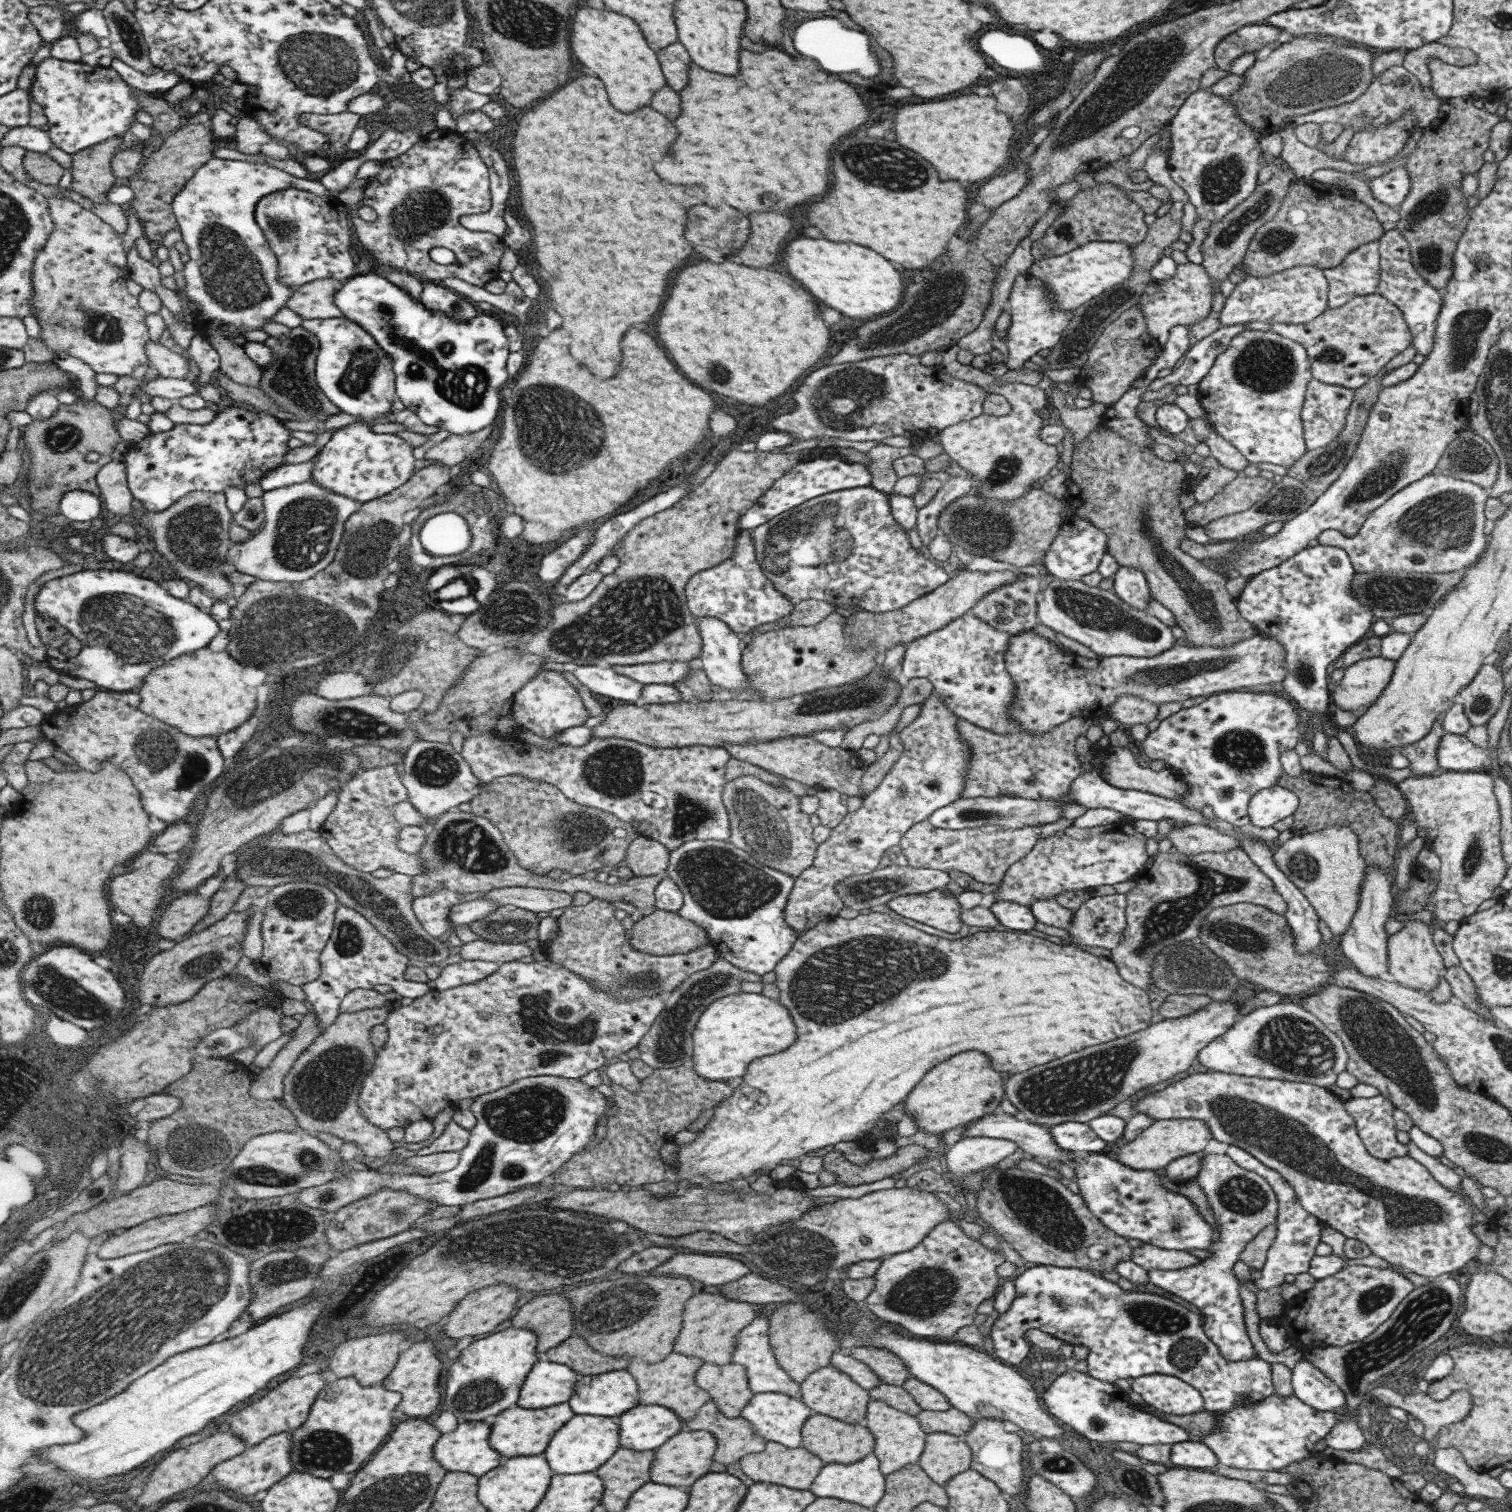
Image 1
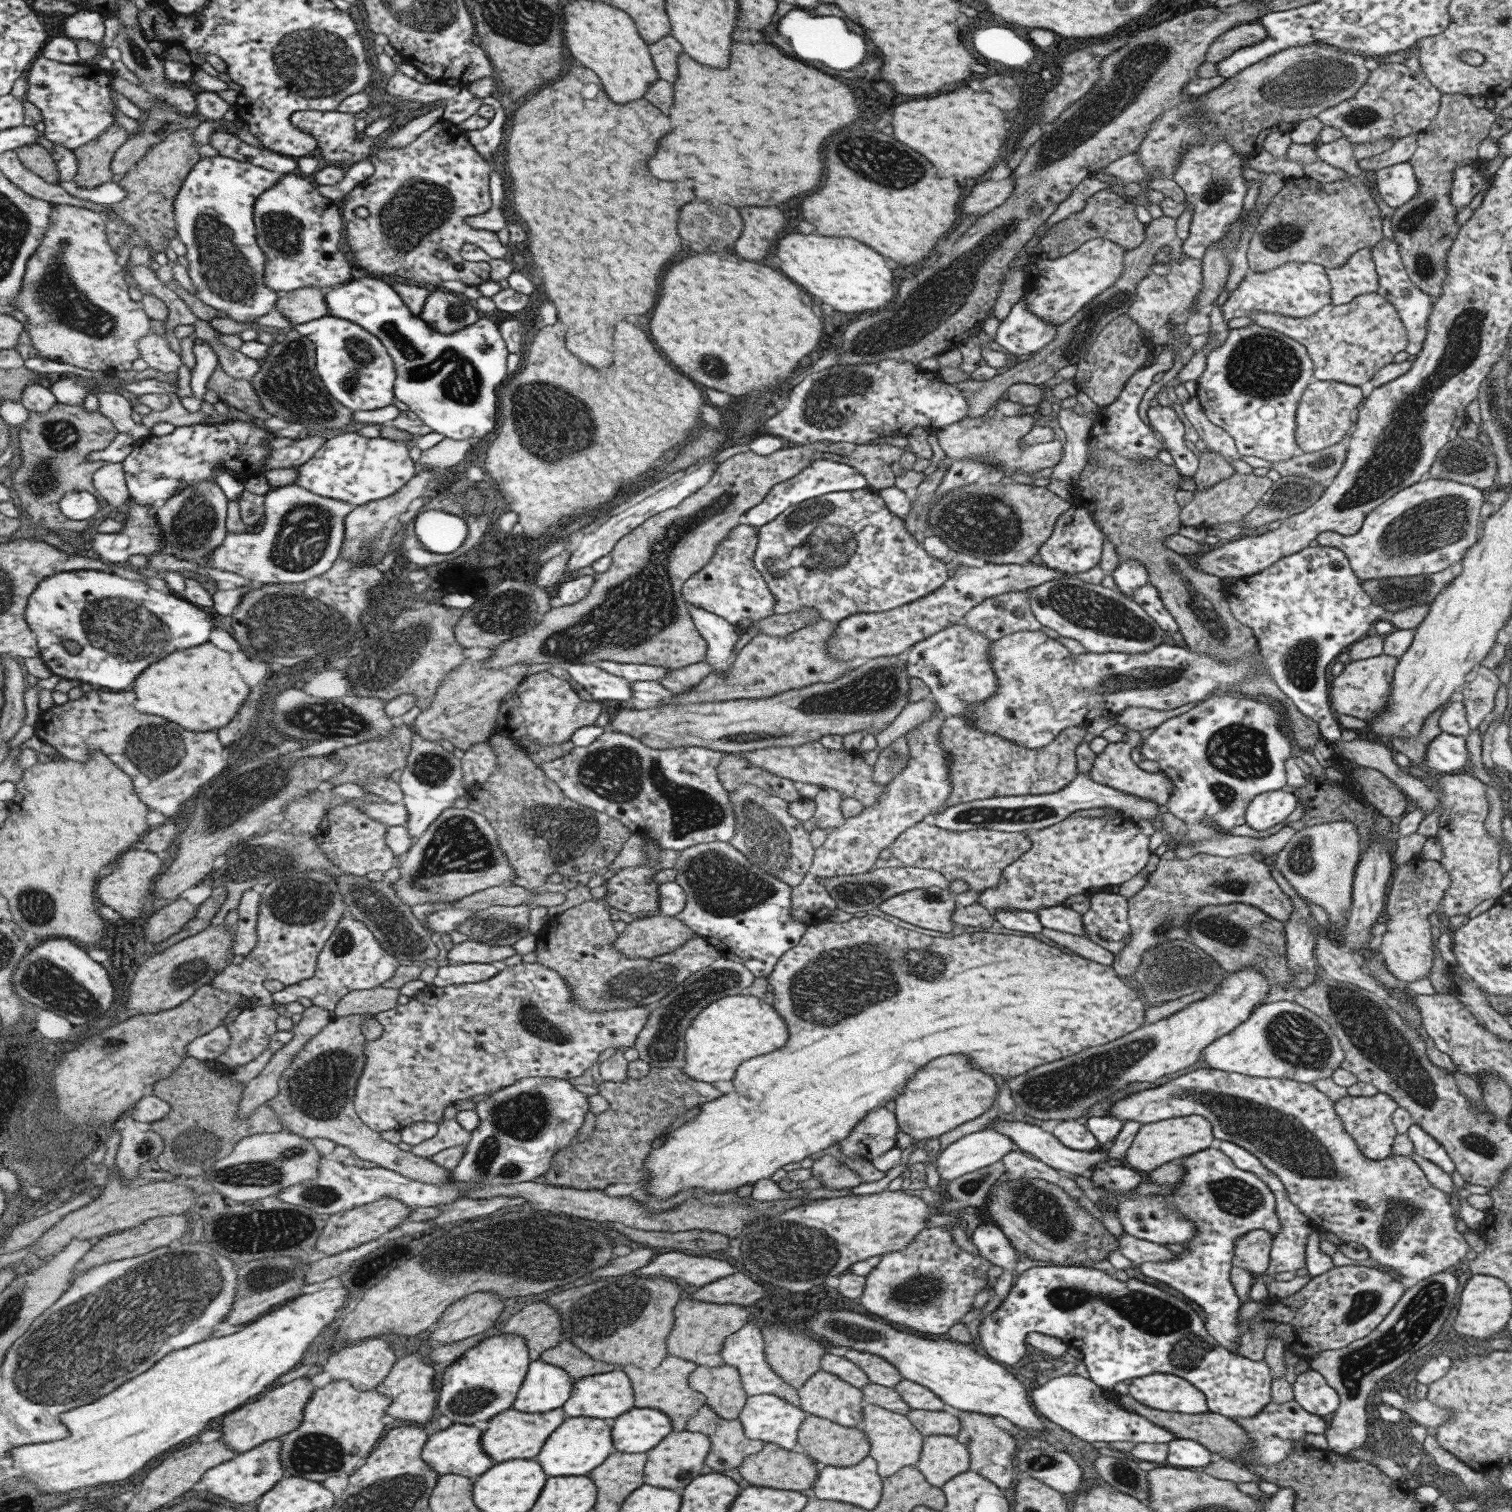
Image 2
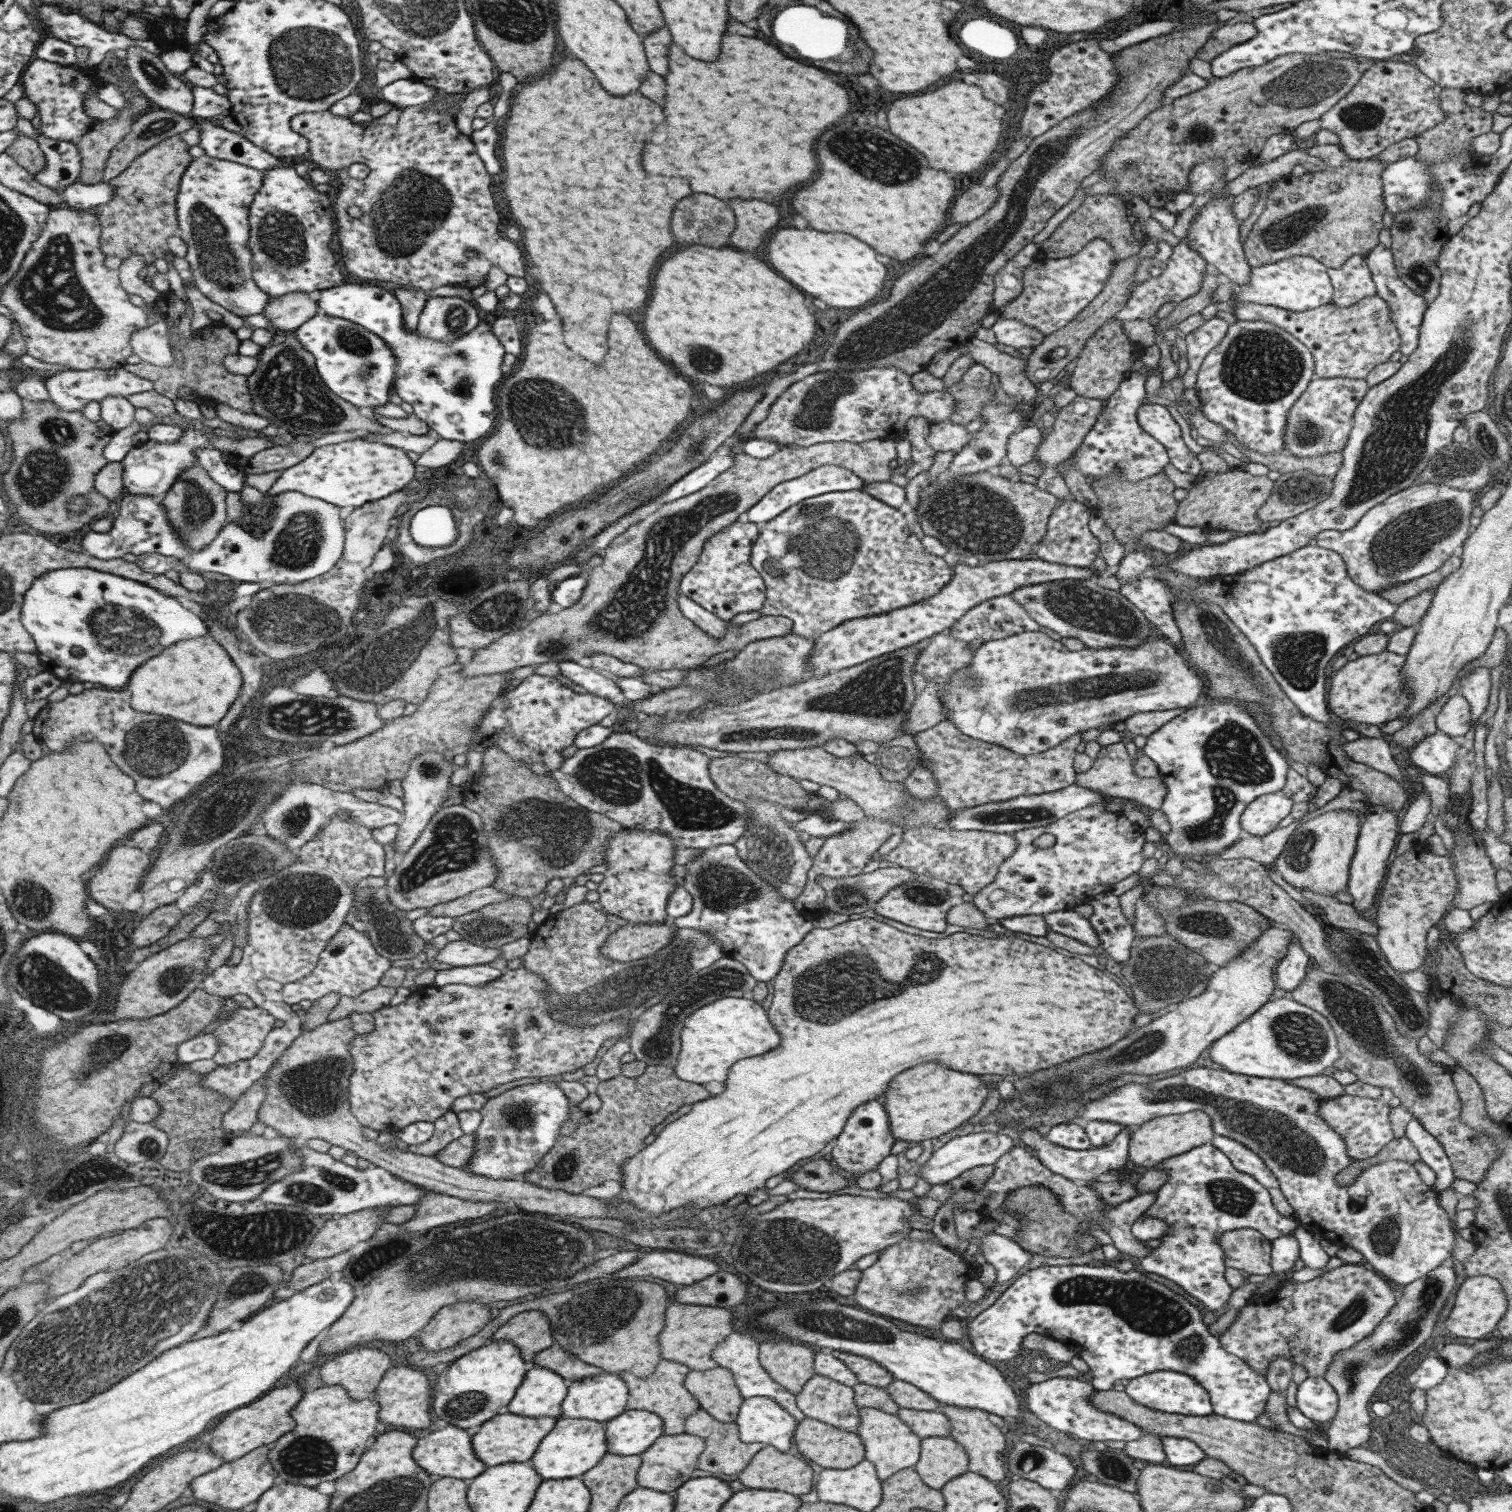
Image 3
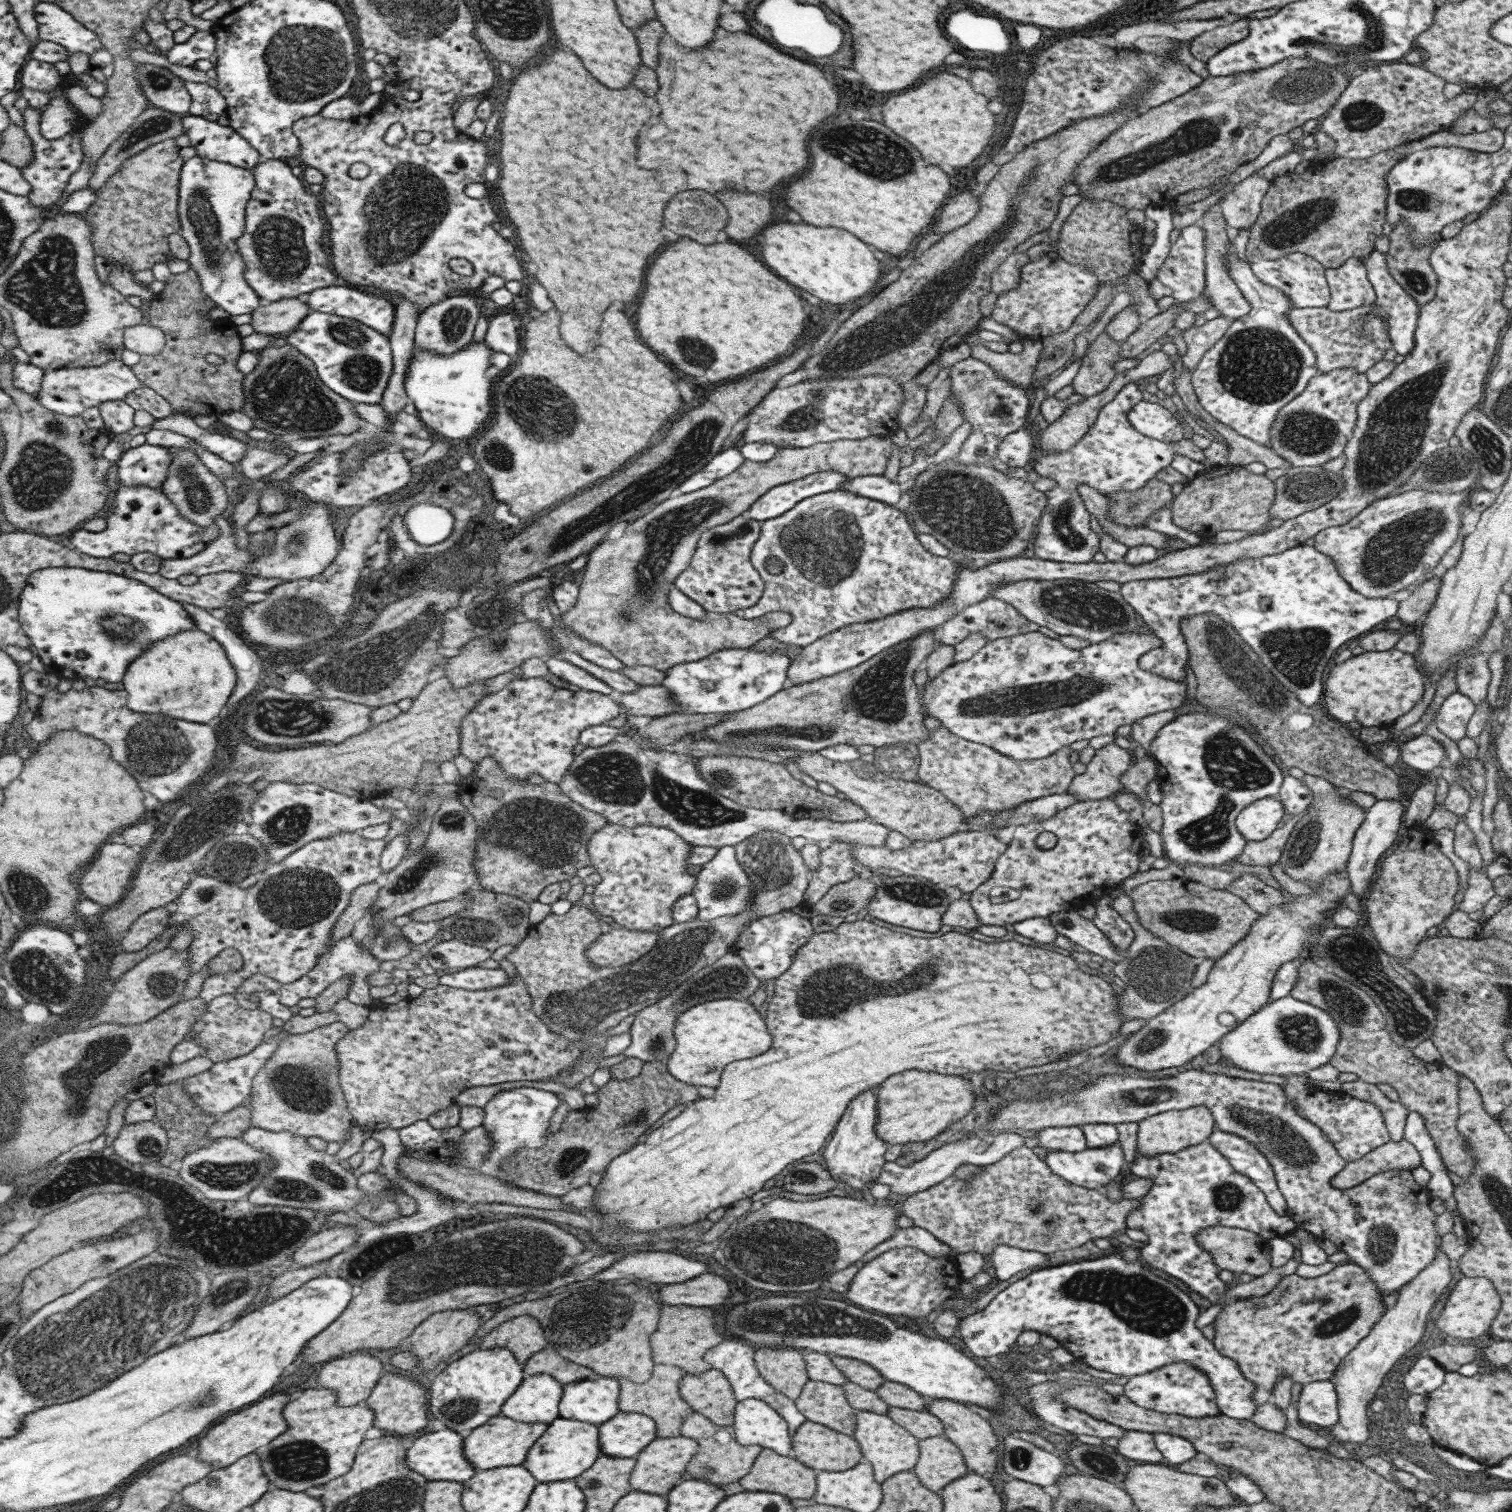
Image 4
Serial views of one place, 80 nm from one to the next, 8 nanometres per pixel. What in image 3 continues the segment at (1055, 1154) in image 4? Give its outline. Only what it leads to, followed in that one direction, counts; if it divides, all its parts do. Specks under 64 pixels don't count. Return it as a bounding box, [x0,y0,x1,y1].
[1019,1126,1134,1186]

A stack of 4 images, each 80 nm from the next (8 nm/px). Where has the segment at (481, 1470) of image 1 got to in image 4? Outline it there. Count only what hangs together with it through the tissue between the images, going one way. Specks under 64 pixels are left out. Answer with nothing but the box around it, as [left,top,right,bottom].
[407,1429,477,1483]

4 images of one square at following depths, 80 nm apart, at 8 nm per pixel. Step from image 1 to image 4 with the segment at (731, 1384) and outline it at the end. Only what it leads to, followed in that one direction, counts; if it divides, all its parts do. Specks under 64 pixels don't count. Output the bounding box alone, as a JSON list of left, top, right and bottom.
[677,1369,737,1426]

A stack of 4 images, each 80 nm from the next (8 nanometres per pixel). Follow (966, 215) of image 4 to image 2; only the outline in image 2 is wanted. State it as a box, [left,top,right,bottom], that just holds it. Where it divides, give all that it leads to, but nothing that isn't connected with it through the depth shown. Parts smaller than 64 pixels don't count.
[959,176,1012,217]

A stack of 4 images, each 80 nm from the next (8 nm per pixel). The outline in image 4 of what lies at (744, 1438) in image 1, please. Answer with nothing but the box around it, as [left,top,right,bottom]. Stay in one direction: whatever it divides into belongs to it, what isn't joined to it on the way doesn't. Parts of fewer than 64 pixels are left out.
[678,1412,762,1487]

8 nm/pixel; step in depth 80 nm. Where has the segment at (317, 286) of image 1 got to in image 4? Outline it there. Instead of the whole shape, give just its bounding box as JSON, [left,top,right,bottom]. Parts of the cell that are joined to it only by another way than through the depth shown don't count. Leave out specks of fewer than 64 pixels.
[250,297,313,337]

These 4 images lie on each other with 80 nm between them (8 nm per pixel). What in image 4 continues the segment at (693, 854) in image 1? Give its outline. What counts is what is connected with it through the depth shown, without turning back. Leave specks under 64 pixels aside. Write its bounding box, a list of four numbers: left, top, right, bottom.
[690,846,813,983]

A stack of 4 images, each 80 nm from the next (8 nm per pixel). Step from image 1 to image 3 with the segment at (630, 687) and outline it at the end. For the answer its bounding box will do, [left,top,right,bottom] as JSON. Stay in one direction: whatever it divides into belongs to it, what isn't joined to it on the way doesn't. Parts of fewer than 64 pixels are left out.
[557,662,620,701]

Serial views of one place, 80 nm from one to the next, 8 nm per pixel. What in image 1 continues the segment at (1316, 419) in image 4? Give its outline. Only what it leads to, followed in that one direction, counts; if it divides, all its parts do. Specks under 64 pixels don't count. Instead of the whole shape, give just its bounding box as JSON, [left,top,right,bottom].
[1300,378,1354,451]

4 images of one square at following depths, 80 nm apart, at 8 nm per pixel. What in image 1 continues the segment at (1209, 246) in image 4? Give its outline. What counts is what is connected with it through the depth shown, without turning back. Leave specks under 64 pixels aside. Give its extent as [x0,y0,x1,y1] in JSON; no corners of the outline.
[1268,292,1411,389]

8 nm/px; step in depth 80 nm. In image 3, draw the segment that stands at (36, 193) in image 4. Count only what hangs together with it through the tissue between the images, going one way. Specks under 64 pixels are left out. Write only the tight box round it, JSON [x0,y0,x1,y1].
[34,128,82,194]

